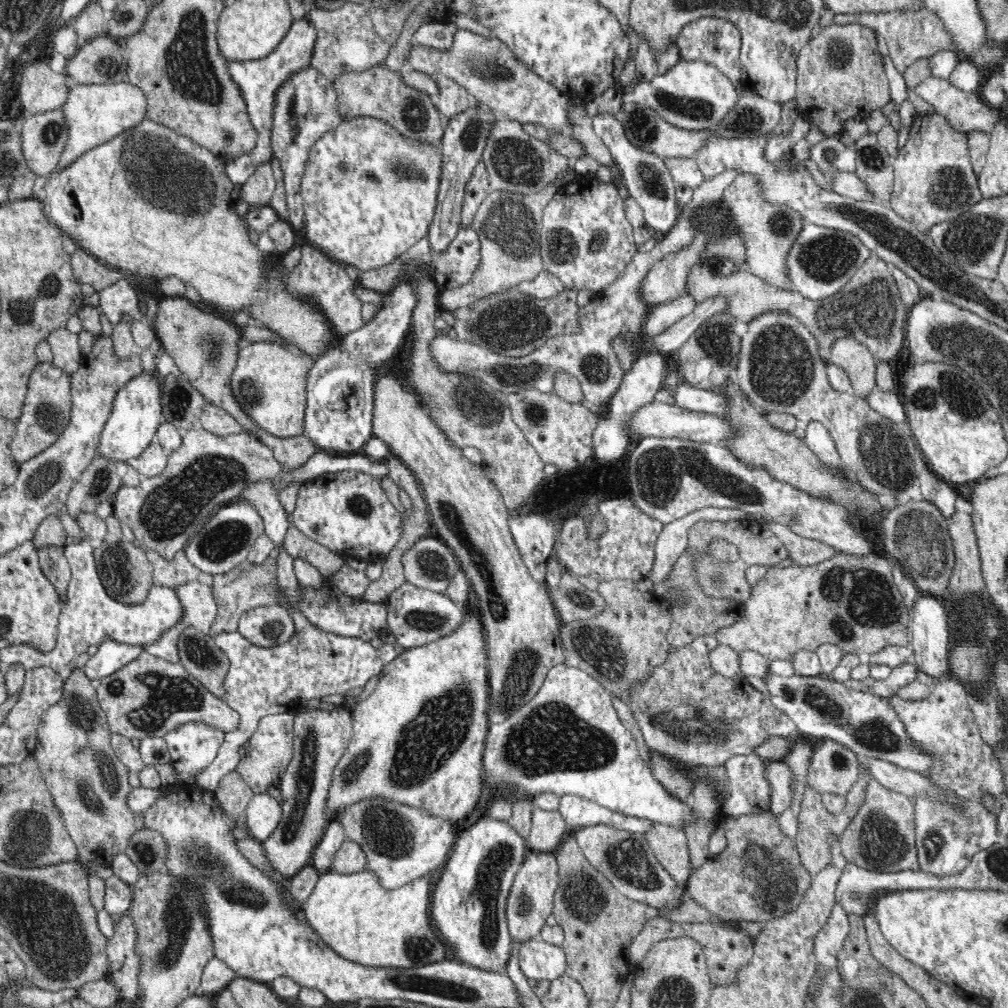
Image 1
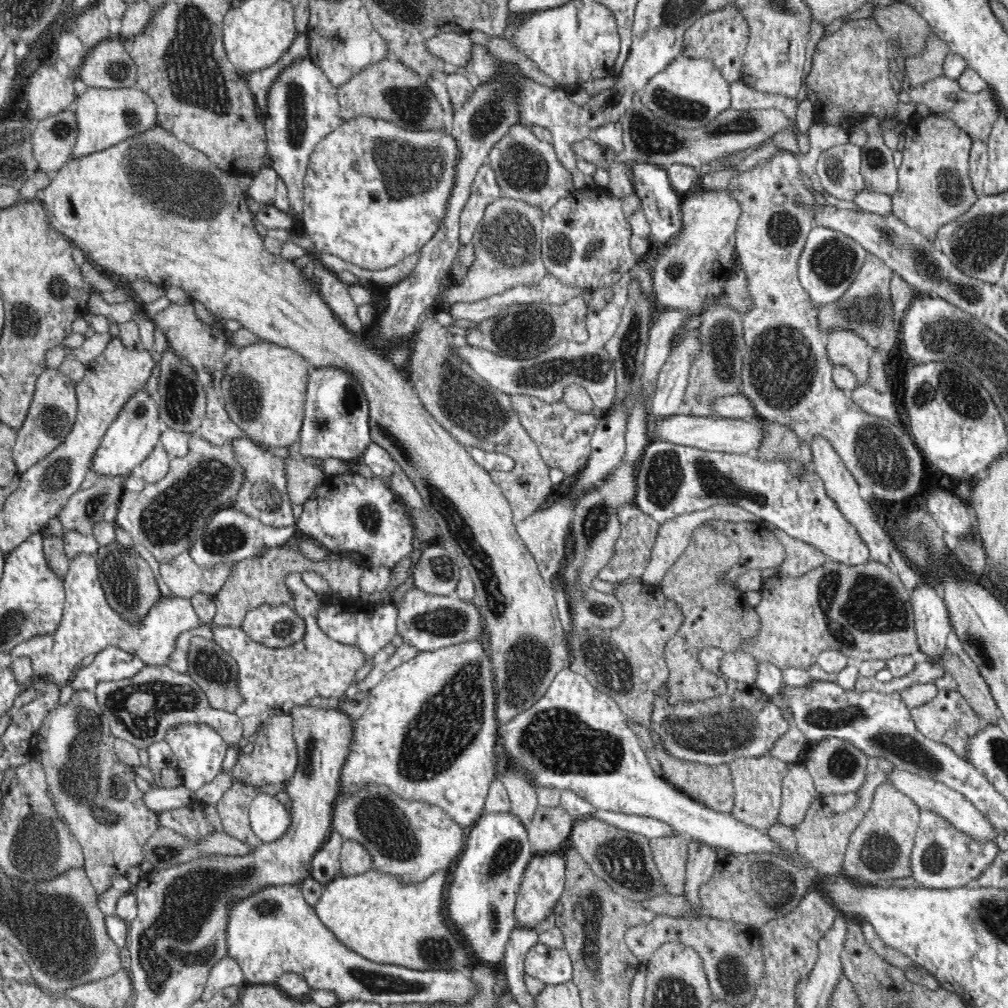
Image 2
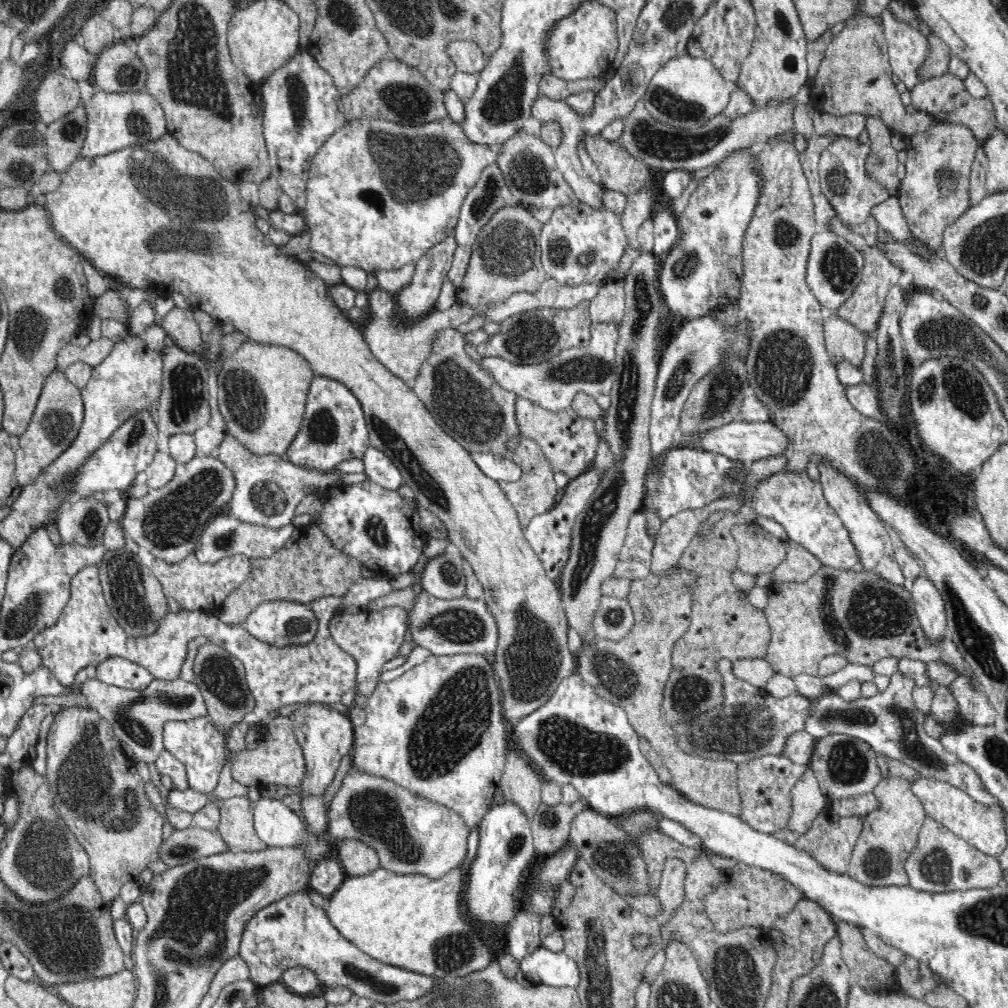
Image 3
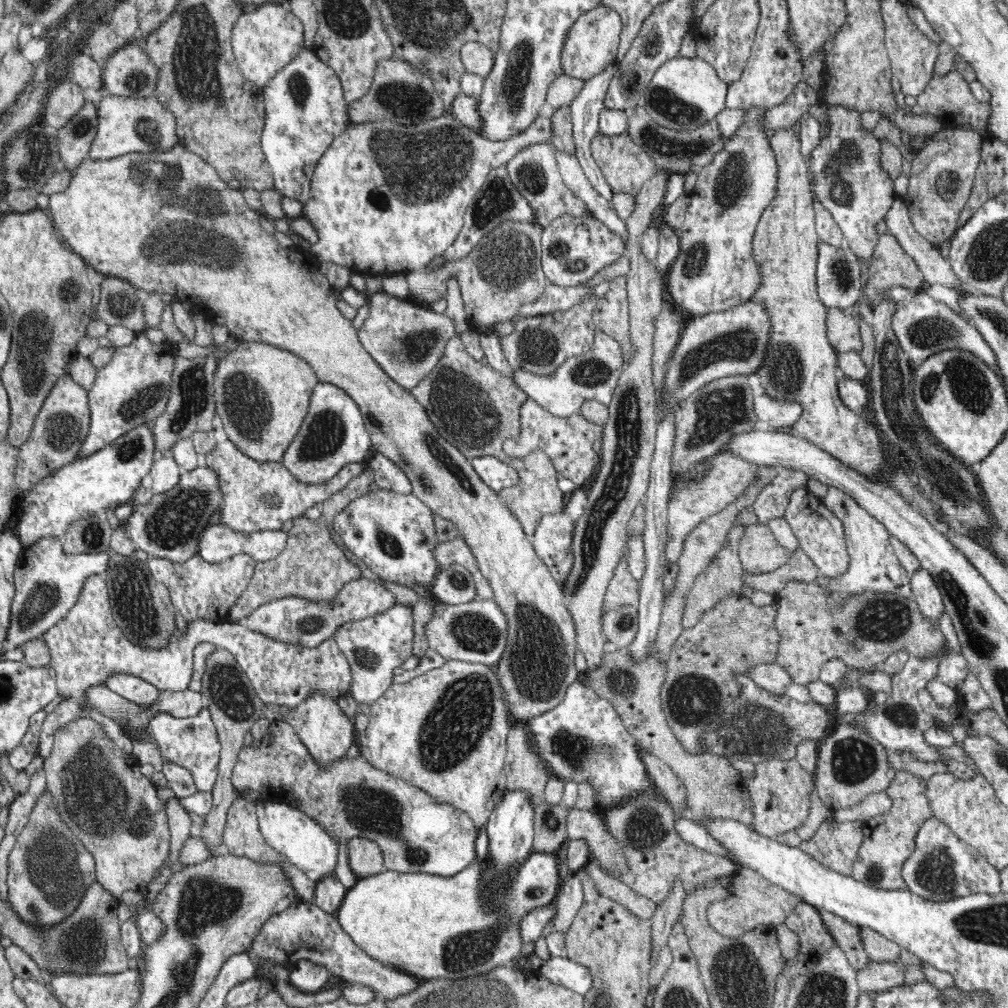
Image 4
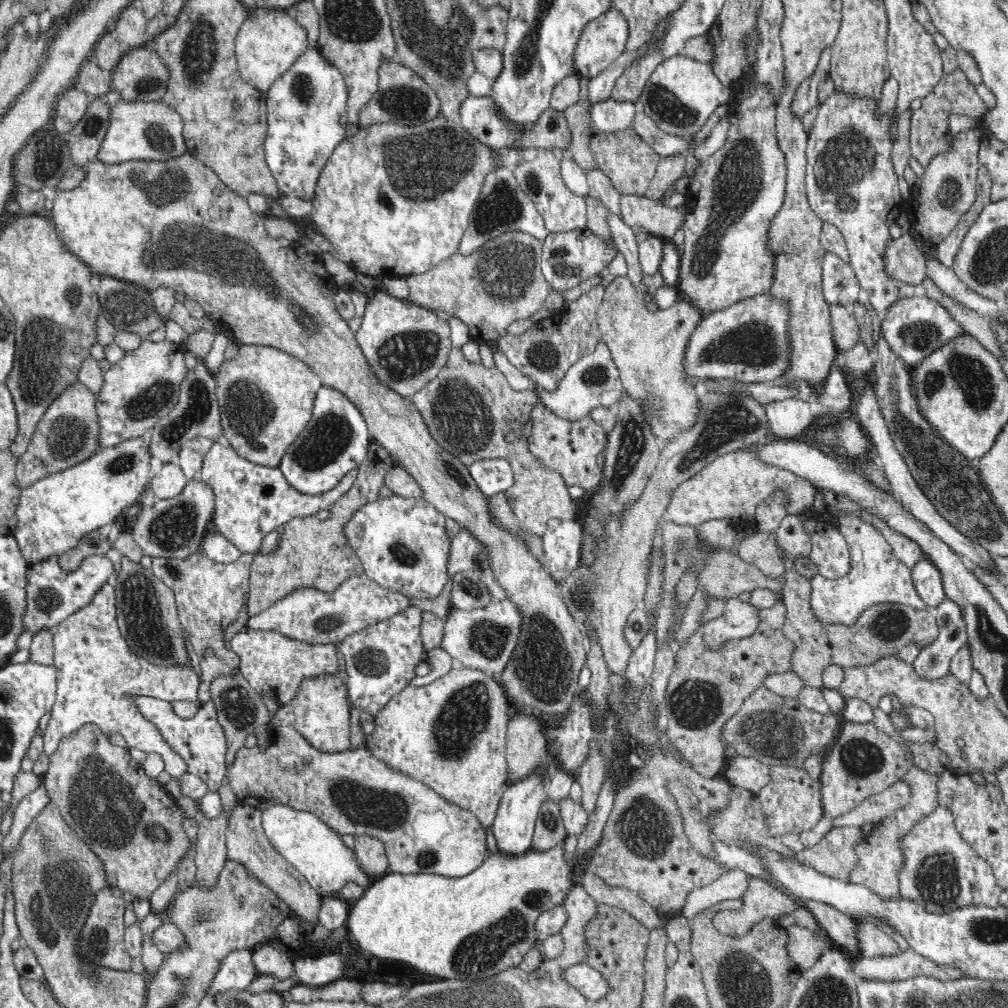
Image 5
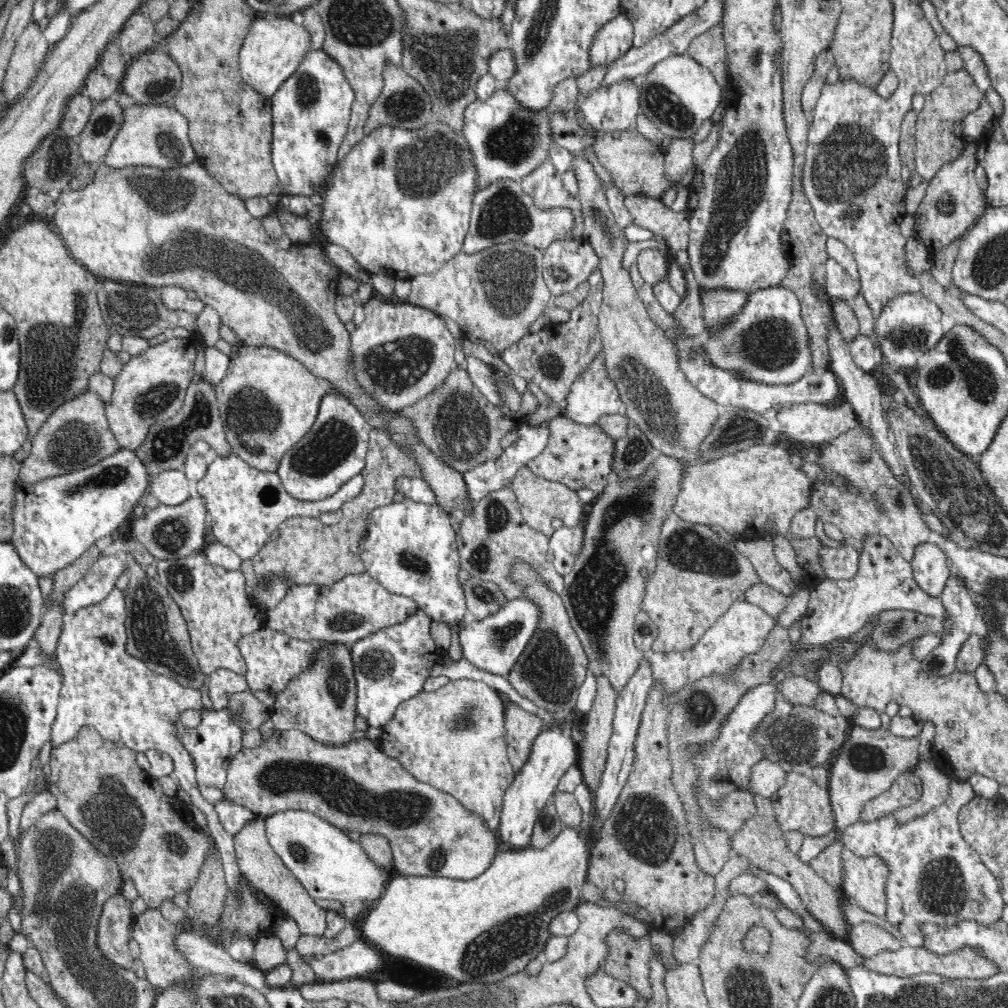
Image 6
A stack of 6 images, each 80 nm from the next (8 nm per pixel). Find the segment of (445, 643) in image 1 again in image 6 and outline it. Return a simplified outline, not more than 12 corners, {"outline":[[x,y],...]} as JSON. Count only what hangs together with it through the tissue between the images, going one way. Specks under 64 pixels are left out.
{"outline":[[449,679],[404,700],[379,744],[500,826],[516,775],[506,700]]}

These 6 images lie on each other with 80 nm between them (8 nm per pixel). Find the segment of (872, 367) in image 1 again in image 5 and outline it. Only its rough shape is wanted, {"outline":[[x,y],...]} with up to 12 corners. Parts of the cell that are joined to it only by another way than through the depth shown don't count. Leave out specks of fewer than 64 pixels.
{"outline":[[831,304],[833,341],[846,352],[860,342],[850,306]]}

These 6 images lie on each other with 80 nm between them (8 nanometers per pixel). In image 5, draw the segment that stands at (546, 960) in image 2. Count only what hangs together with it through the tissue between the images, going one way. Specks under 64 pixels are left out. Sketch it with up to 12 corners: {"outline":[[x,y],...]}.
{"outline":[[588,964],[568,966],[562,977],[591,1001],[611,992]]}

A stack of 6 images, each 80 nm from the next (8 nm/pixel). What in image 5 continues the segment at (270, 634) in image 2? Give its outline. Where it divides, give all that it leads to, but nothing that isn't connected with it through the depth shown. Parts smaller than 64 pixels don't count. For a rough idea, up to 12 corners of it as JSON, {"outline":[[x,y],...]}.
{"outline":[[364,572],[331,593],[293,590],[250,629],[313,645],[406,610],[406,595]]}

